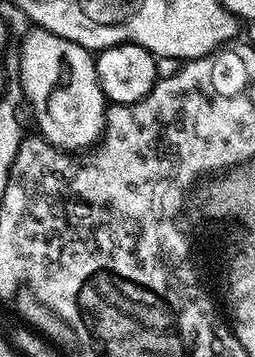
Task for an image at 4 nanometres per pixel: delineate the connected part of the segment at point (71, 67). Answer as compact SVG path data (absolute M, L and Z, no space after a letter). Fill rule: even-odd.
M31 27L20 44L19 74L23 97L30 102L38 124L37 131L45 140L56 148L71 152L95 145L104 131L108 101L98 82L95 57L89 49L45 28Z

